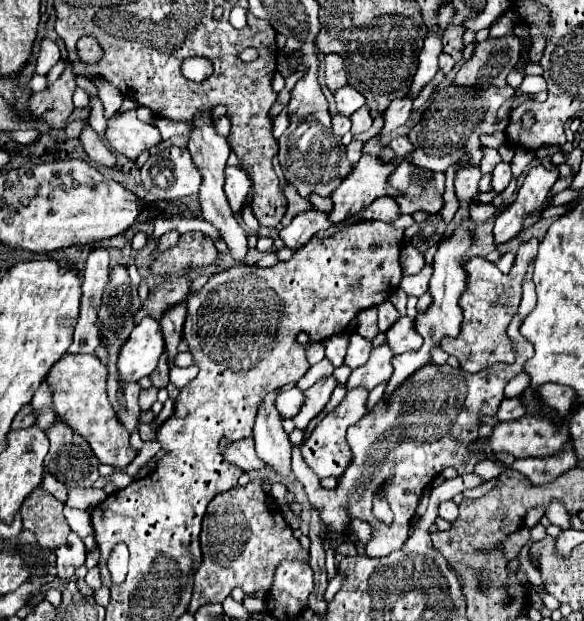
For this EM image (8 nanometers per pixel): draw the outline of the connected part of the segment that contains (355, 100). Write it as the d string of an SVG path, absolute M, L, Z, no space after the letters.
M343 86L335 92L337 100L337 112L343 116L351 116L355 110L359 110L365 104L365 98L351 86Z

